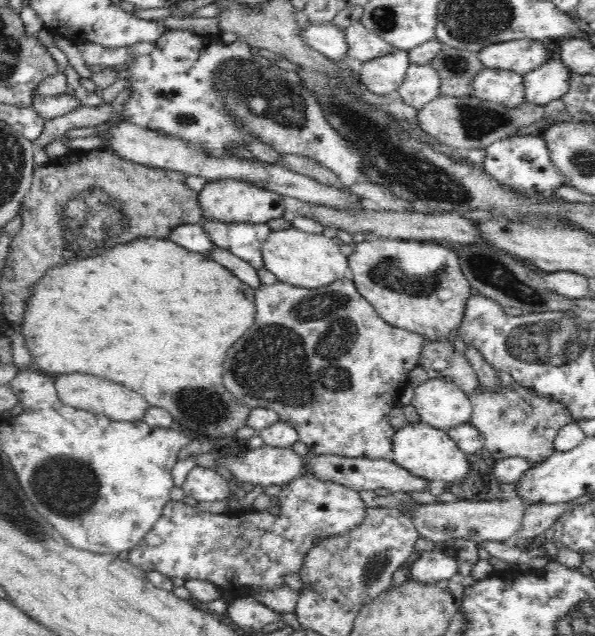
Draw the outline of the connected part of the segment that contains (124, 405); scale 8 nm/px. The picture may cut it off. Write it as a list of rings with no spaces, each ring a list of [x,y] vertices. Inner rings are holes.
[[[65,373],[53,377],[59,399],[71,407],[103,414],[113,421],[139,421],[150,405],[141,394],[107,378],[87,373]]]

